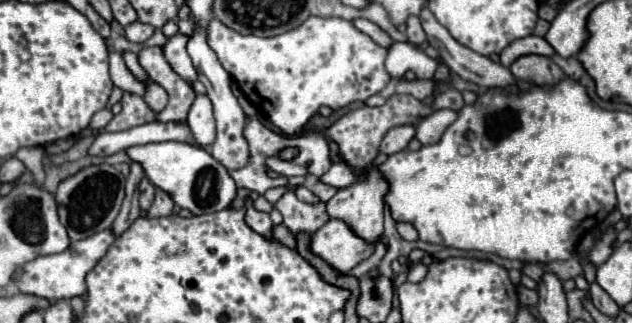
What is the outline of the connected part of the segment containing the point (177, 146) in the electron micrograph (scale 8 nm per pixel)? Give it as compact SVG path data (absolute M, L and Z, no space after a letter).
M159 142L159 144L145 144L133 146L127 150L133 162L141 162L145 168L147 178L153 186L165 190L173 202L191 214L209 214L229 208L237 194L237 186L225 166L217 162L207 150L197 148L185 142Z

